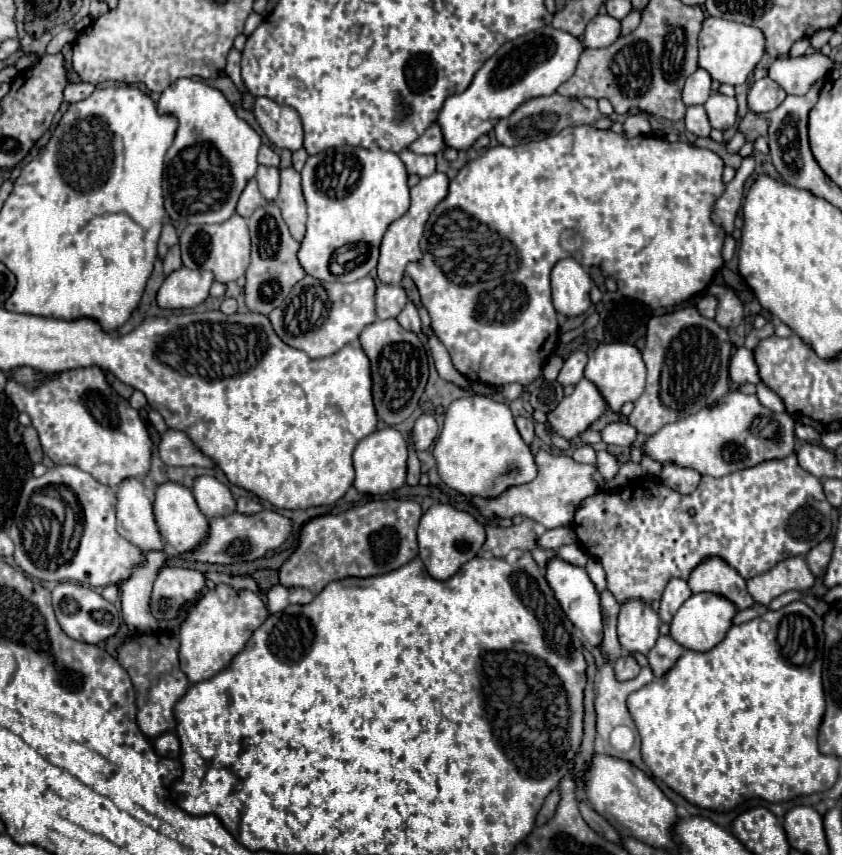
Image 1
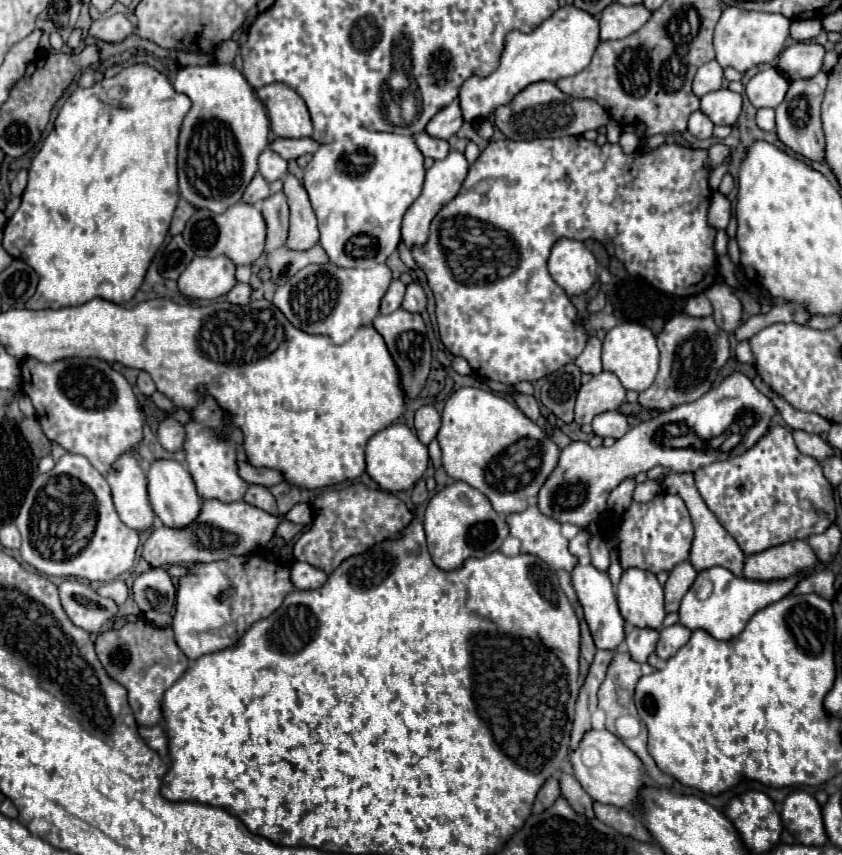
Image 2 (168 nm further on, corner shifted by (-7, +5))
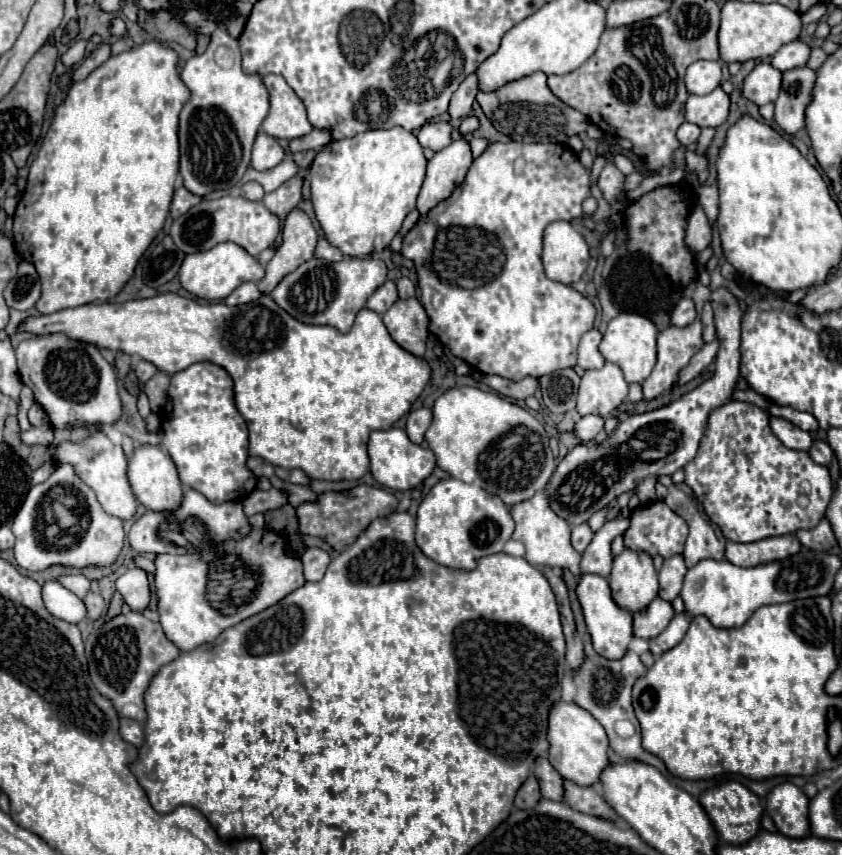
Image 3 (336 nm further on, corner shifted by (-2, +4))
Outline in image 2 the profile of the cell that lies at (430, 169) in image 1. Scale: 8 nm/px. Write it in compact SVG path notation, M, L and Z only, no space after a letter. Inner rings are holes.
M417 133L415 135L415 145L417 149L423 153L423 157L431 157L431 159L443 159L449 153L449 145L447 141L441 139L433 139L427 133Z

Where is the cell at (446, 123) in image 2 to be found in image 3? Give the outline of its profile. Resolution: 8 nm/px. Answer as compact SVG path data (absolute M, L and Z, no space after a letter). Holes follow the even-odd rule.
M474 72L474 74L468 74L464 78L464 82L460 84L460 88L454 92L454 96L450 100L448 112L450 112L452 120L458 120L458 118L464 118L464 116L470 114L476 92L478 92L478 76Z

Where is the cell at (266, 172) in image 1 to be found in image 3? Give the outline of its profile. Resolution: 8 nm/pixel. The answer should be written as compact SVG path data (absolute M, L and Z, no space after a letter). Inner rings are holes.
M260 132L256 136L254 148L252 148L252 168L256 170L270 170L276 164L280 164L284 160L286 152L284 148L278 144L276 138Z

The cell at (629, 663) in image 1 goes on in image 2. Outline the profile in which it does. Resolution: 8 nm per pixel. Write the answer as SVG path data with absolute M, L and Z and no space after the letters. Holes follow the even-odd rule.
M637 627L625 629L627 651L631 653L631 659L639 663L647 663L647 657L655 651L657 639L659 639L659 631L653 629L637 629Z

